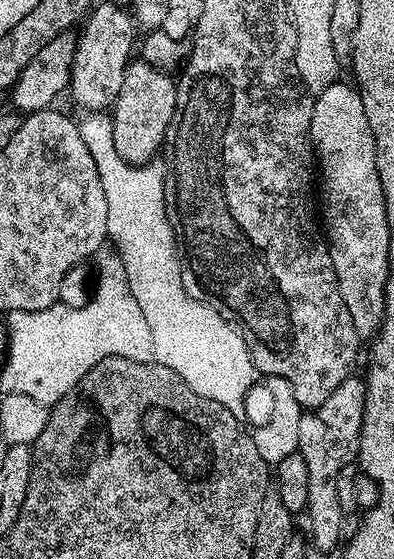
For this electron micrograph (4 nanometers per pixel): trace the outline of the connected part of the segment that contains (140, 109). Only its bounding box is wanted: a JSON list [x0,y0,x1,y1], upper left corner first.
[110,58,177,164]

